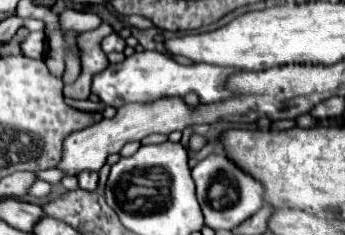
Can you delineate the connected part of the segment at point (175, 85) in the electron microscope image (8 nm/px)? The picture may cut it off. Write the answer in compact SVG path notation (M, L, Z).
M143 51L143 53L133 53L123 63L115 63L115 65L109 65L107 69L99 71L91 81L91 93L99 95L99 99L105 105L111 105L115 109L119 109L125 103L149 103L163 95L183 97L189 91L197 91L201 97L205 97L205 103L213 103L213 101L219 101L219 99L225 99L231 95L225 89L225 77L231 73L233 73L233 69L205 65L205 63L179 65L165 53Z

